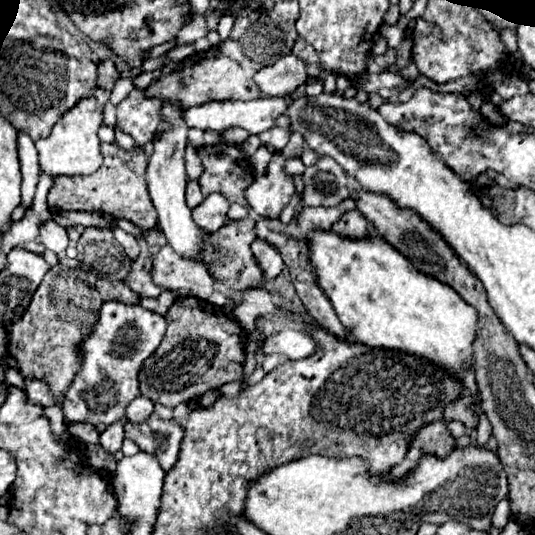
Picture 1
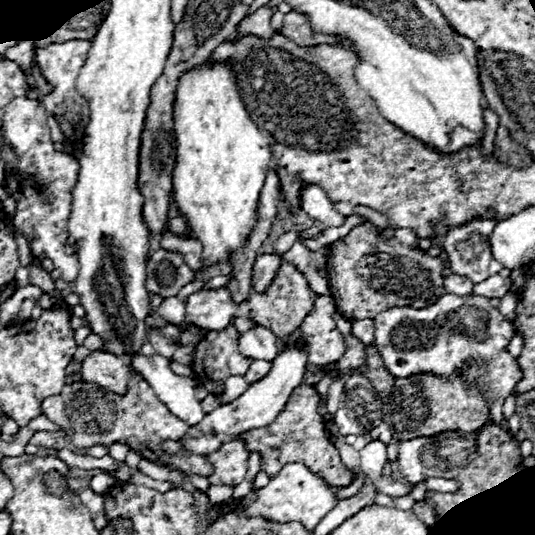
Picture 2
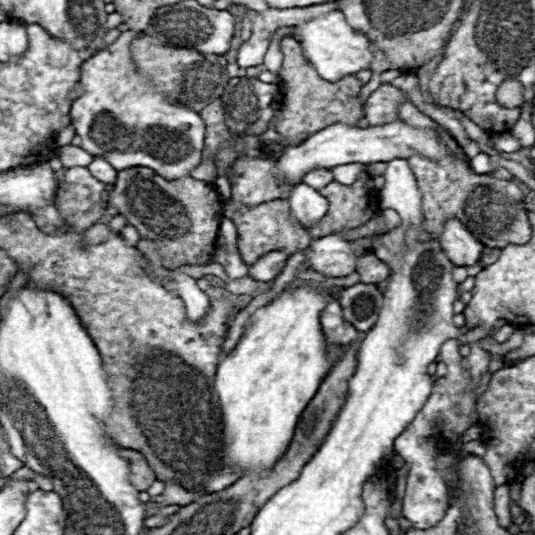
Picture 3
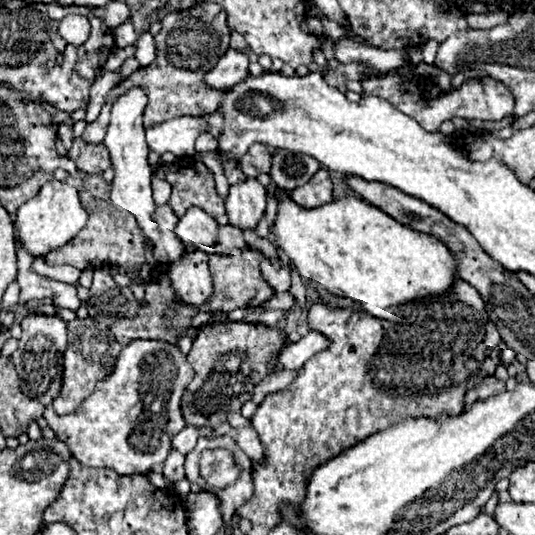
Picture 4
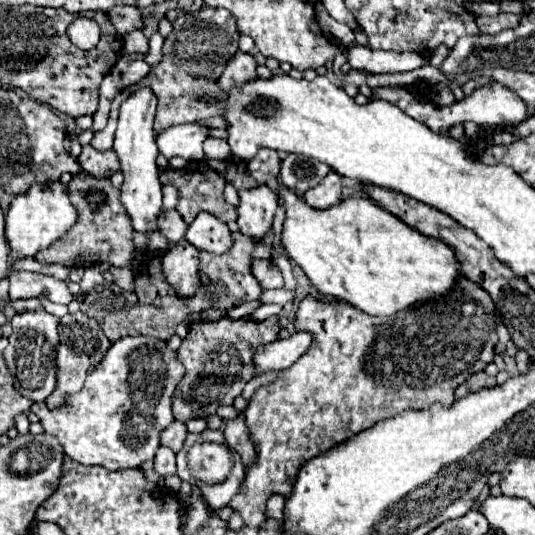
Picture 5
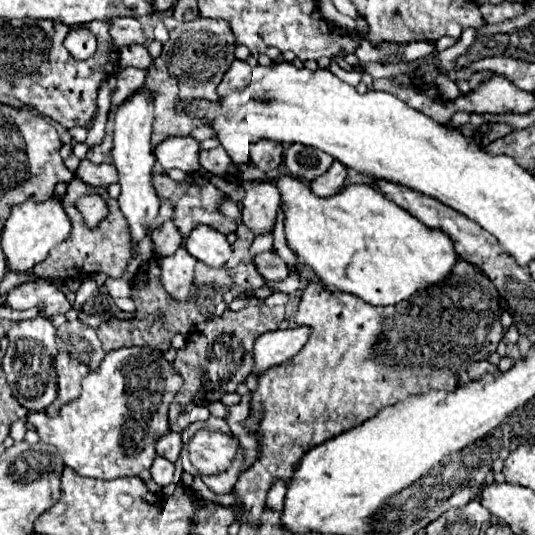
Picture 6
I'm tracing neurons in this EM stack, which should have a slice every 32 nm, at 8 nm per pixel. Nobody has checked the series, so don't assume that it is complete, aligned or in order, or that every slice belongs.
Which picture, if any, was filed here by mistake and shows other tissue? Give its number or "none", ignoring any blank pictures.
none

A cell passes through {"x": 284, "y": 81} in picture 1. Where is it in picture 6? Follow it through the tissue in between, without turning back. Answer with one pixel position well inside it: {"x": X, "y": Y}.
{"x": 240, "y": 76}

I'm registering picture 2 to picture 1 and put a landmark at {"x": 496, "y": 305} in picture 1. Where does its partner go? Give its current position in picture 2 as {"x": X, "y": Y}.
{"x": 157, "y": 64}

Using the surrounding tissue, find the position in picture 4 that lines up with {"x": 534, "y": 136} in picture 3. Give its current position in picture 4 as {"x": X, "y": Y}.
{"x": 117, "y": 2}

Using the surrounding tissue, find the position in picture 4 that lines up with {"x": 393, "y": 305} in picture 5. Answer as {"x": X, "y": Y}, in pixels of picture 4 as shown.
{"x": 384, "y": 301}

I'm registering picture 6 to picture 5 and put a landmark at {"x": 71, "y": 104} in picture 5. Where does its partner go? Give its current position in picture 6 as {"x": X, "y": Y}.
{"x": 68, "y": 114}

